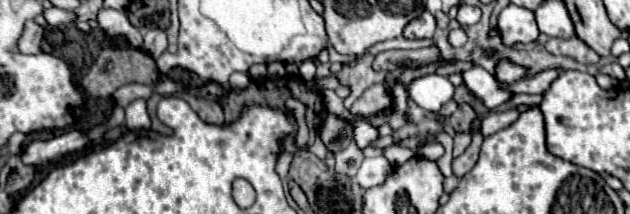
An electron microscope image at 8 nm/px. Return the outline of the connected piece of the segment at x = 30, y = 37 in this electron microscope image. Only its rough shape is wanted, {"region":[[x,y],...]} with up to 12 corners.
{"region":[[34,23],[18,41],[22,53],[40,53],[44,29]]}

